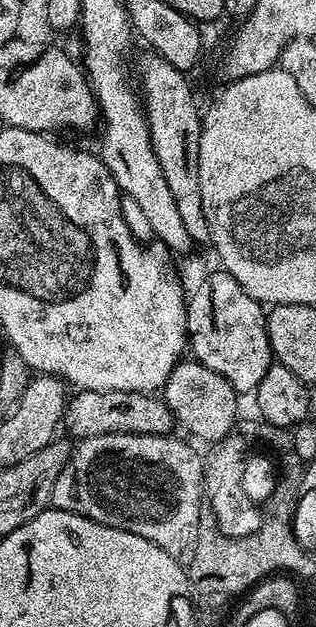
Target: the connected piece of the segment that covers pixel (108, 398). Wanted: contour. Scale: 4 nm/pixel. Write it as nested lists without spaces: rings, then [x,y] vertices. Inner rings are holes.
[[[78,391],[67,402],[64,431],[74,441],[100,437],[108,433],[129,435],[168,435],[175,430],[176,420],[168,405],[157,394],[144,391]]]

